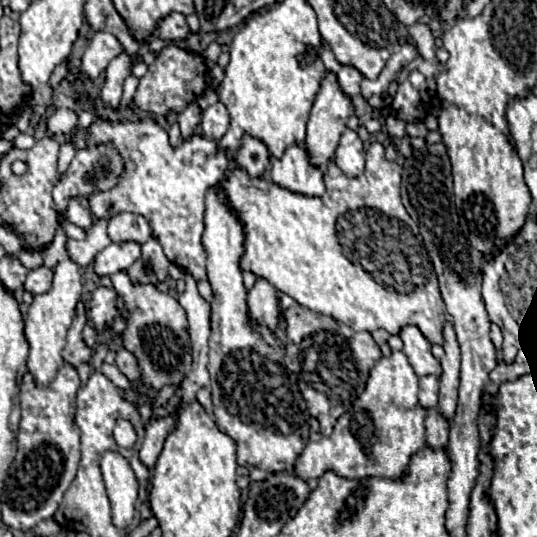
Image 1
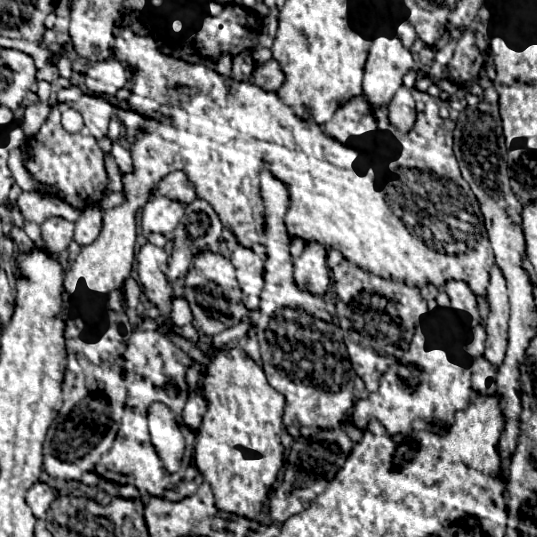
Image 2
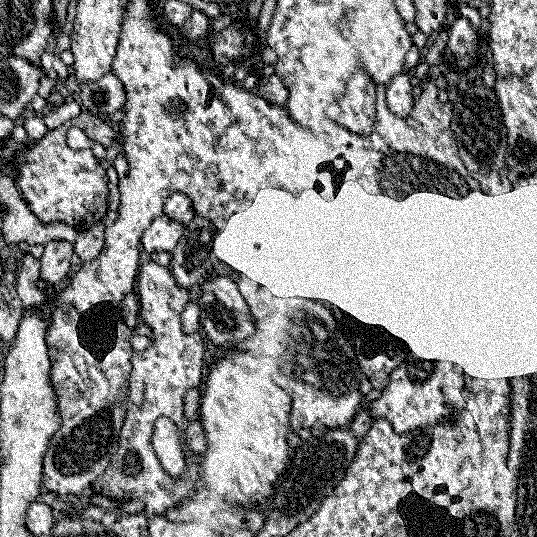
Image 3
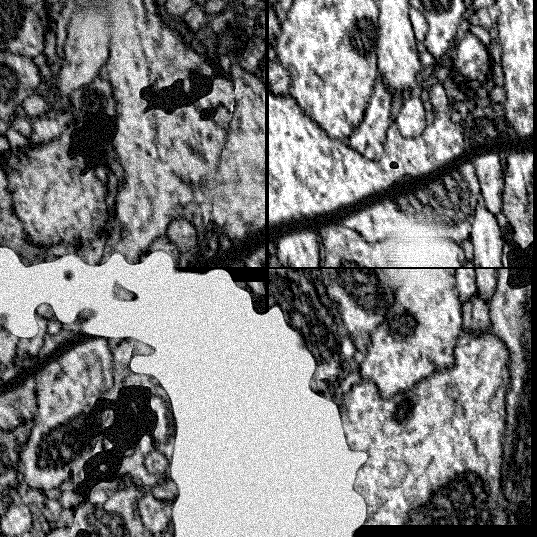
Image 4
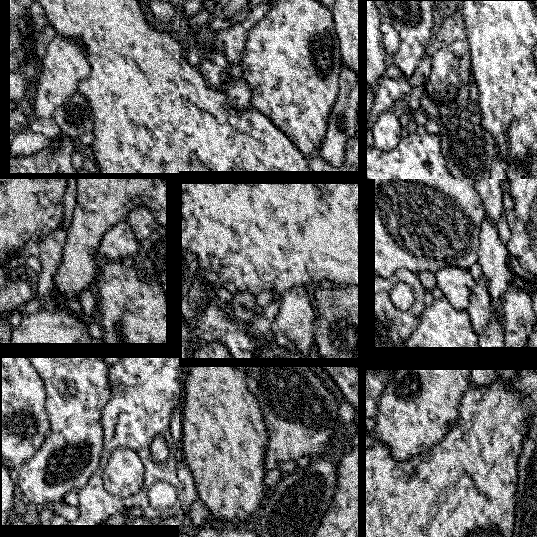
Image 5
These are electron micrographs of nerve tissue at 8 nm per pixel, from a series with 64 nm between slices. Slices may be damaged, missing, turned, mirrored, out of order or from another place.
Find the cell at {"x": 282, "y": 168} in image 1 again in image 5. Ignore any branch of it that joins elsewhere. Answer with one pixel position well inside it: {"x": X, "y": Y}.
{"x": 341, "y": 129}

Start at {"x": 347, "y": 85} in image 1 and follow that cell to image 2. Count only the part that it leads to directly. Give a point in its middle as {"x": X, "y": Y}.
{"x": 404, "y": 30}

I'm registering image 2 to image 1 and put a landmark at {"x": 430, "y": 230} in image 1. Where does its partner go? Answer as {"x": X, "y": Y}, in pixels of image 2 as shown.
{"x": 481, "y": 190}

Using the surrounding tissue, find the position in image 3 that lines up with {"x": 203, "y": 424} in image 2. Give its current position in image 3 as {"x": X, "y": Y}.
{"x": 209, "y": 441}

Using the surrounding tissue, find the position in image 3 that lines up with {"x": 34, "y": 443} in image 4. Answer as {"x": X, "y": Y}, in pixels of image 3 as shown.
{"x": 50, "y": 448}

